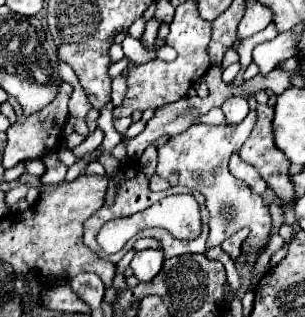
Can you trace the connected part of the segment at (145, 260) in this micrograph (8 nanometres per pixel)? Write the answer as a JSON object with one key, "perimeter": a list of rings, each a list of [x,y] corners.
{"perimeter":[[[153,248],[135,252],[131,260],[131,268],[135,270],[139,282],[149,282],[151,278],[155,278],[155,274],[161,270],[161,264],[163,264],[163,252]]]}

